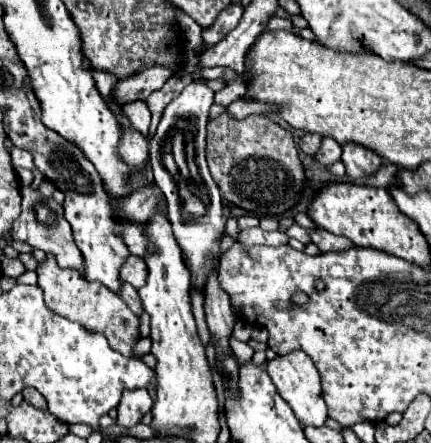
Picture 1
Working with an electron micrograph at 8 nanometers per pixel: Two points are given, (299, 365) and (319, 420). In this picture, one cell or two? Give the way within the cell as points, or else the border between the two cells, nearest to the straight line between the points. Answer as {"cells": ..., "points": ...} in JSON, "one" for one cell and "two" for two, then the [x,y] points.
{"cells":"one","points":[[305,385]]}

